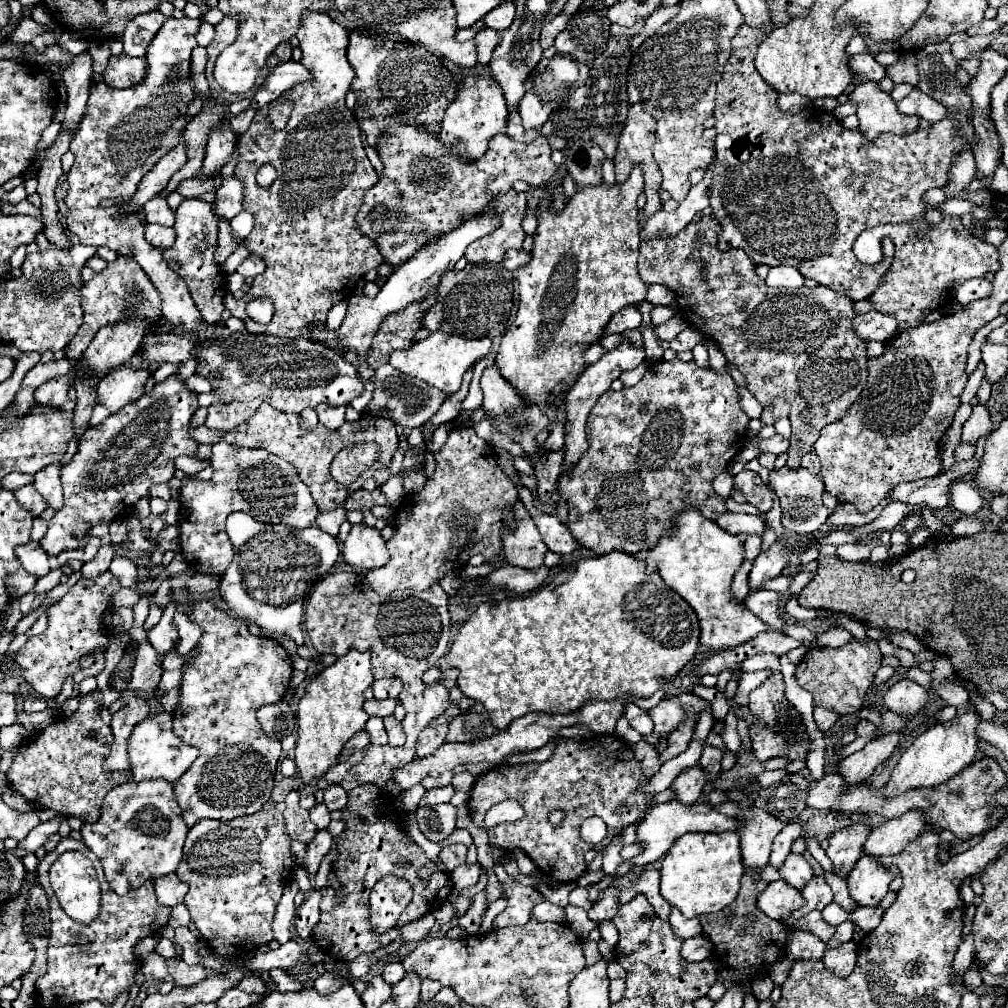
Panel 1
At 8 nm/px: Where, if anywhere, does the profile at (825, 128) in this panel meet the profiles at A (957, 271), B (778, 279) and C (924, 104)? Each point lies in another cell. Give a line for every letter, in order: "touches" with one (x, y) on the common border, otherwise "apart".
A: touches (899, 223)
B: touches (791, 267)
C: touches (942, 119)

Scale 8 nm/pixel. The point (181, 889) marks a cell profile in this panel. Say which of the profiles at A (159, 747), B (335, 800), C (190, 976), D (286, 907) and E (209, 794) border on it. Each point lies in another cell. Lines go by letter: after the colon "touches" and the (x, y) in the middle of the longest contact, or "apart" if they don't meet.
A: apart
B: apart
C: apart
D: apart
E: apart

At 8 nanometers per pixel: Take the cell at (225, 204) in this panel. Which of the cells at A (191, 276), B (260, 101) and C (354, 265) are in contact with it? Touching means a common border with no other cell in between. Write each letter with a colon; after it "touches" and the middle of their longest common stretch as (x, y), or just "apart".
A: touches (214, 213)
B: apart
C: touches (242, 189)

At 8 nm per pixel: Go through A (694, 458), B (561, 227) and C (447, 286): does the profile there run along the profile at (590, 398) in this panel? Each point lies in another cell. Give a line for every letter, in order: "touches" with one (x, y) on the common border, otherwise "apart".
A: touches (586, 432)
B: touches (574, 383)
C: apart

